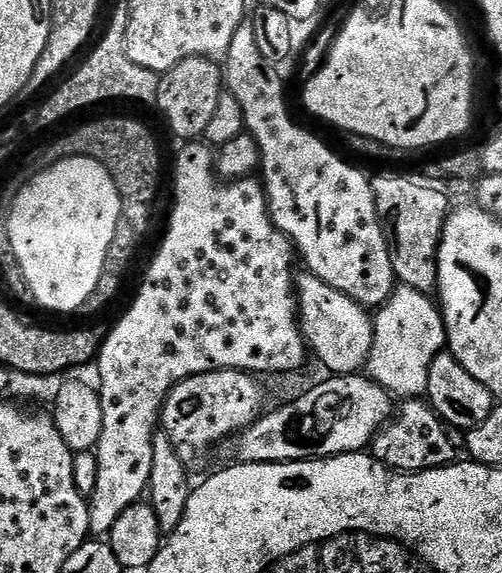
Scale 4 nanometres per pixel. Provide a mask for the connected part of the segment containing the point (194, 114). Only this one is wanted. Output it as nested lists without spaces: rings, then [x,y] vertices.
[[[193,57],[176,63],[159,80],[157,108],[162,108],[170,129],[182,139],[198,139],[205,134],[208,123],[212,123],[212,115],[216,115],[216,107],[224,92],[224,73],[217,60],[209,57]]]

